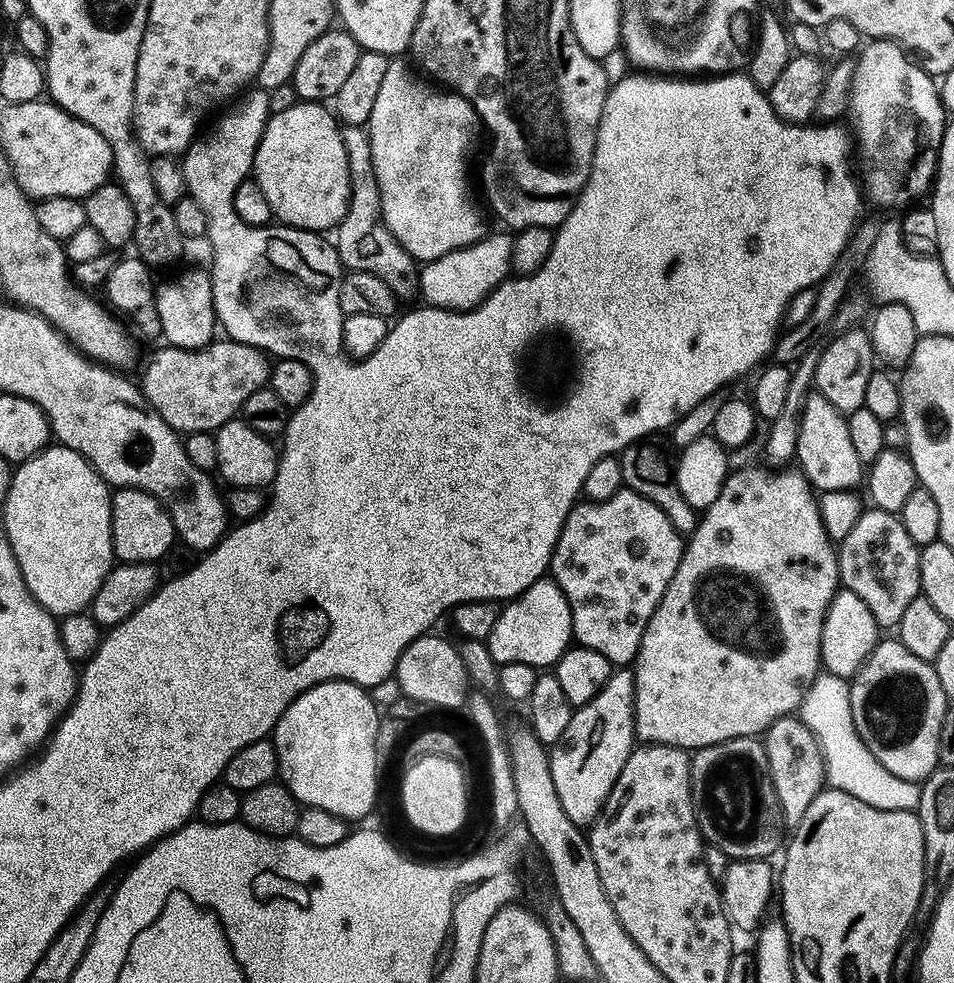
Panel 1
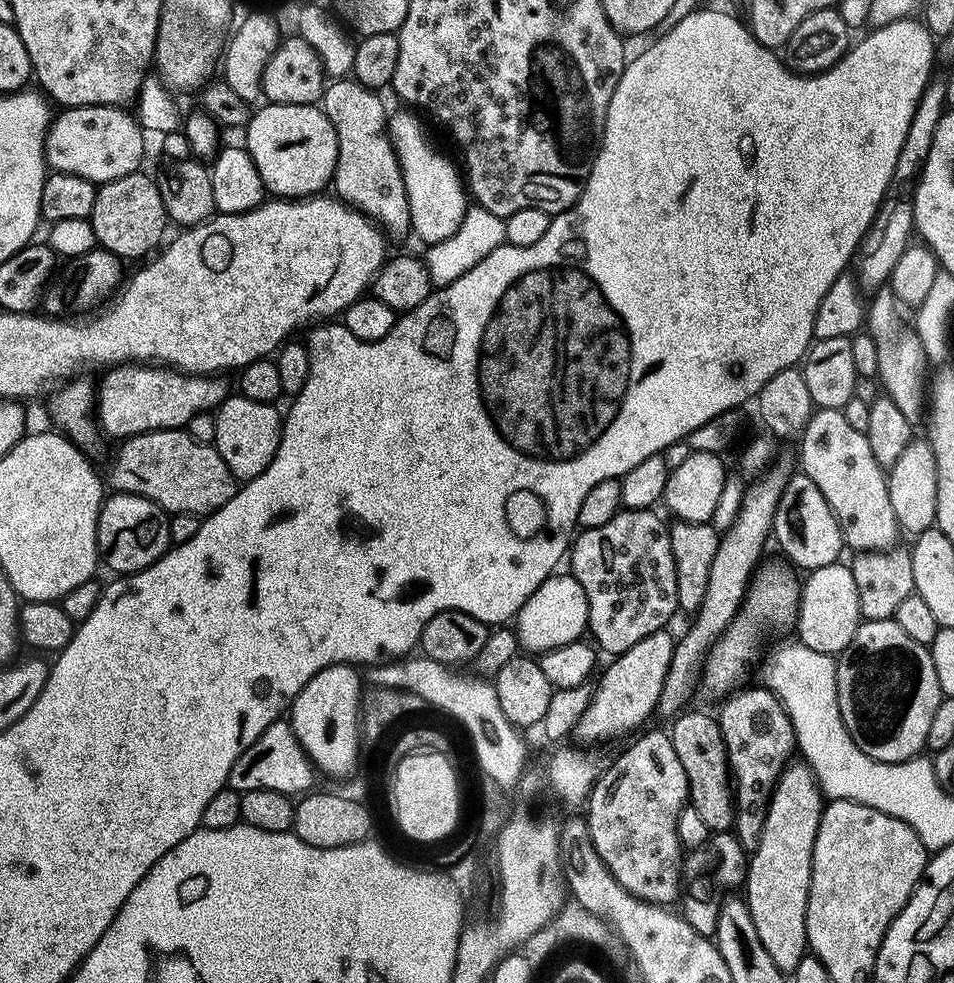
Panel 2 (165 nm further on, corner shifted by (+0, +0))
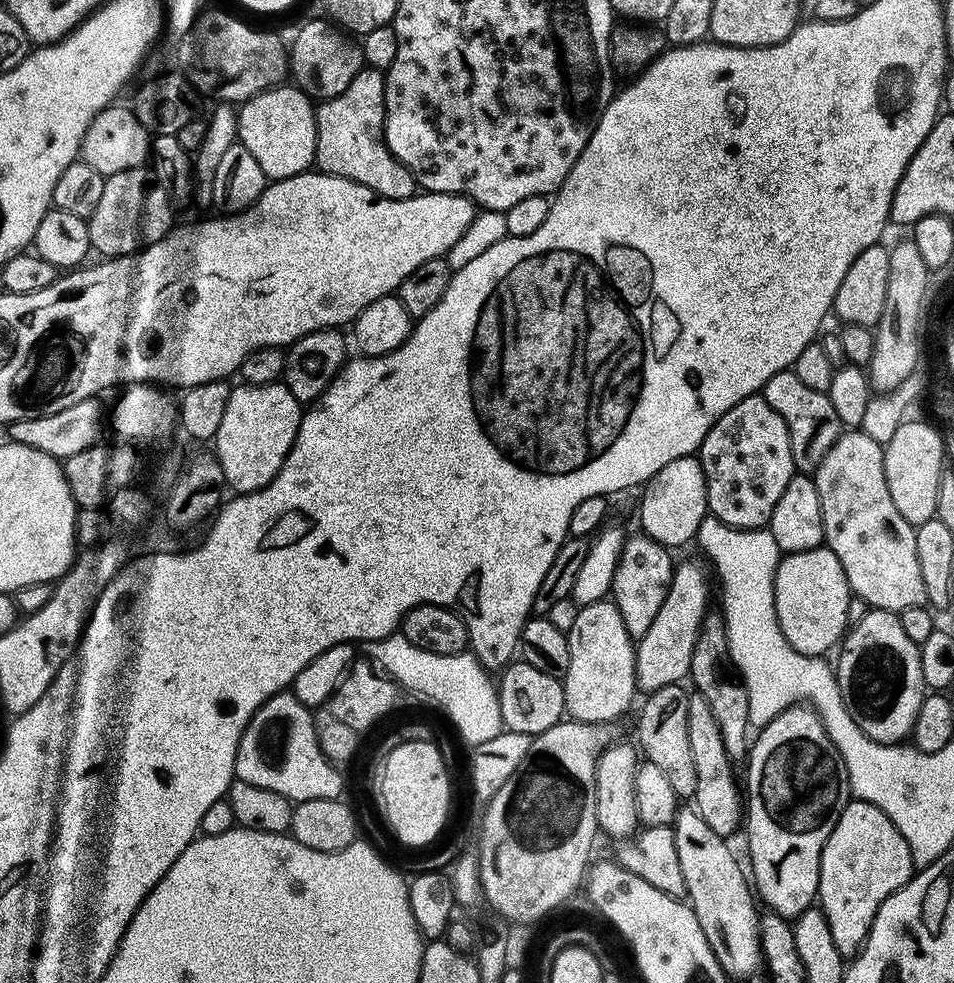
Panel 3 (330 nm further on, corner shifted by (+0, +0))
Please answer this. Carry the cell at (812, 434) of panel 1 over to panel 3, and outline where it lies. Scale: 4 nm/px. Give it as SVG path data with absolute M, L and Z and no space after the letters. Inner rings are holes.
M844 430L826 450L822 462L814 473L818 498L822 502L822 526L824 544L842 562L842 570L848 579L848 587L859 599L865 600L873 609L899 612L906 606L928 604L926 586L922 582L922 570L918 570L916 530L906 522L890 498L884 469L884 445L879 444L863 430Z

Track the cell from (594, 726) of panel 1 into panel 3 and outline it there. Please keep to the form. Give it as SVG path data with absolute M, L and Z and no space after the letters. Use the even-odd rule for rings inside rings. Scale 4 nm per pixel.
M688 560L685 564L675 565L672 581L666 594L666 602L662 602L662 610L658 610L658 618L650 625L650 630L635 645L636 650L636 686L641 693L647 694L658 690L662 686L677 683L690 670L690 654L694 654L694 642L700 633L705 612L709 611L708 604L708 576L704 568L694 561Z

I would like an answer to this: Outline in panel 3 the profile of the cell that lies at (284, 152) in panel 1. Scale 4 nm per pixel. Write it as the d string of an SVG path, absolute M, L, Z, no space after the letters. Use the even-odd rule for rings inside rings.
M277 86L259 92L239 105L239 143L254 154L269 181L294 178L309 171L316 162L316 109L308 93L298 86Z

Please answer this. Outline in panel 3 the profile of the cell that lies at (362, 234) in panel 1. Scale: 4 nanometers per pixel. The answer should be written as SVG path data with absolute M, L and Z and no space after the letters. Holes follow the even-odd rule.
M364 66L354 78L354 82L350 82L350 86L346 86L346 90L342 90L342 94L338 94L329 100L321 100L315 105L316 109L316 162L315 167L319 171L330 174L331 176L341 176L342 178L350 178L354 182L358 182L362 186L366 186L370 190L374 190L380 196L385 196L391 200L405 200L410 198L417 191L418 185L416 179L410 174L410 170L406 170L406 166L402 166L402 162L398 158L394 158L392 151L388 149L388 143L384 141L384 77L385 73L374 70L373 68Z

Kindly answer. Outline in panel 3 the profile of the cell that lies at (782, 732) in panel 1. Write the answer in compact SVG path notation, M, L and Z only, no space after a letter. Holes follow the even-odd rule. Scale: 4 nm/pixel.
M698 694L688 697L686 731L690 734L690 751L694 758L694 774L697 775L694 811L706 826L710 826L710 830L714 830L714 834L732 838L736 827L742 824L742 792L736 789L736 780L732 777L734 764L728 758L722 734L710 714L710 706Z

